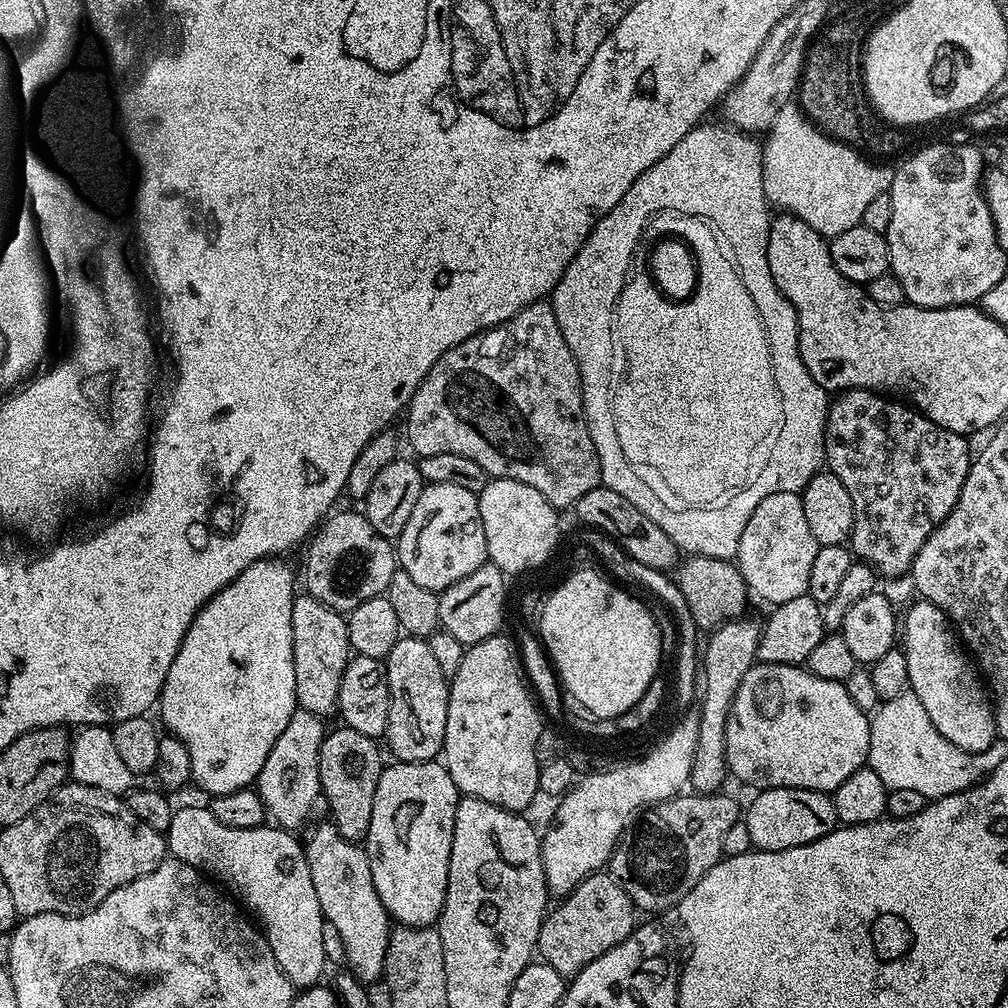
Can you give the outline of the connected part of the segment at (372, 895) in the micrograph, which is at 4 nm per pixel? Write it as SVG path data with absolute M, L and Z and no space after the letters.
M324 822L306 840L304 853L310 866L310 882L314 882L314 894L318 894L318 906L322 906L325 921L334 926L338 938L342 938L347 971L361 984L372 986L384 975L390 917L382 906L382 898L378 898L378 890L374 890L367 851L357 841L342 838L330 822Z

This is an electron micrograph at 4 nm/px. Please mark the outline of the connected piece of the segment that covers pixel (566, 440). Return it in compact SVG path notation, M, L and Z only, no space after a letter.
M547 299L539 300L537 304L526 306L518 314L511 316L504 324L497 324L495 328L485 328L477 336L466 338L458 346L446 350L434 362L430 374L418 386L418 390L412 396L406 409L408 416L408 444L416 451L417 457L430 454L462 454L473 462L478 462L482 470L486 470L489 478L497 480L517 480L526 482L526 486L534 486L546 502L550 502L557 510L571 509L582 498L582 494L590 494L590 490L601 487L602 481L598 470L598 450L594 446L594 438L590 438L588 423L584 417L584 399L582 398L582 386L580 385L580 371L578 362L566 346L566 338L562 338L562 330L558 330L558 318L554 318L554 310Z

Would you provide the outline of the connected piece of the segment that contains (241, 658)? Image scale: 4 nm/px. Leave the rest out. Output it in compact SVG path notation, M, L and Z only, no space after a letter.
M269 558L246 566L246 570L242 570L242 574L238 574L238 578L234 578L232 584L228 584L218 594L214 594L214 598L210 598L206 606L202 606L190 630L186 630L186 638L182 638L182 646L174 658L174 663L170 666L170 674L166 674L166 682L160 691L158 709L160 708L160 716L168 727L165 729L186 746L190 754L192 780L202 791L208 792L209 797L229 796L231 792L255 785L257 778L260 777L262 766L266 766L266 758L270 750L274 750L274 742L278 742L278 734L286 730L286 722L290 722L290 718L298 707L294 682L294 638L292 637L292 602L298 589L292 581L291 570L283 564L284 562L280 558Z

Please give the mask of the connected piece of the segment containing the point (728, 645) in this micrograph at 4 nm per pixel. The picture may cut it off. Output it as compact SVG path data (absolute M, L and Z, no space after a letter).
M749 618L727 620L711 633L708 645L702 648L702 695L699 697L700 725L694 766L690 766L688 788L697 796L715 796L721 791L724 779L729 779L728 763L724 757L724 725L732 697L740 679L757 663L756 651L760 645L761 625Z

